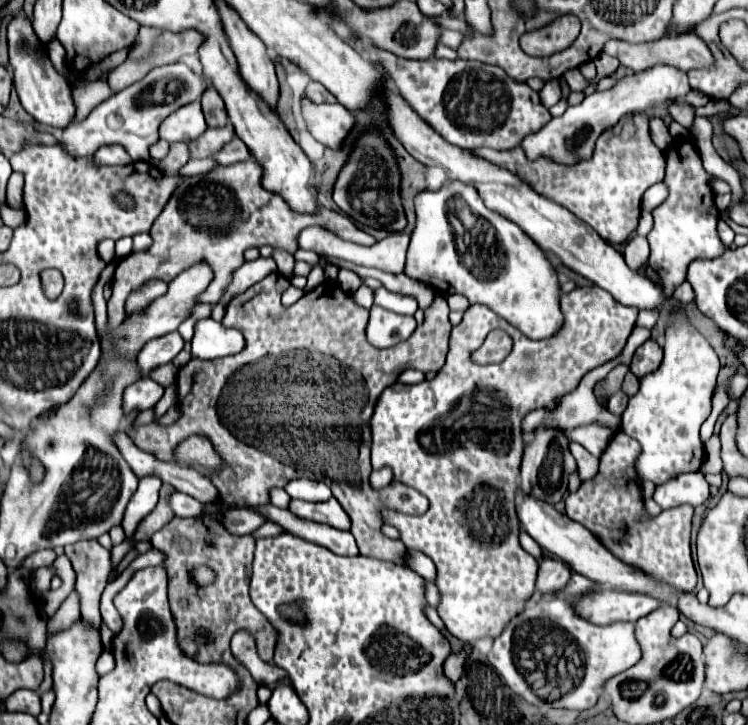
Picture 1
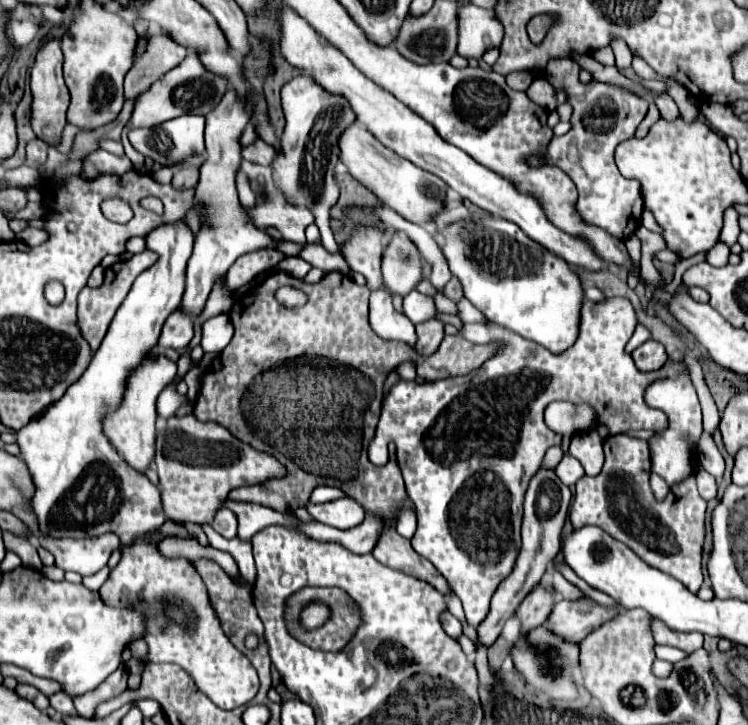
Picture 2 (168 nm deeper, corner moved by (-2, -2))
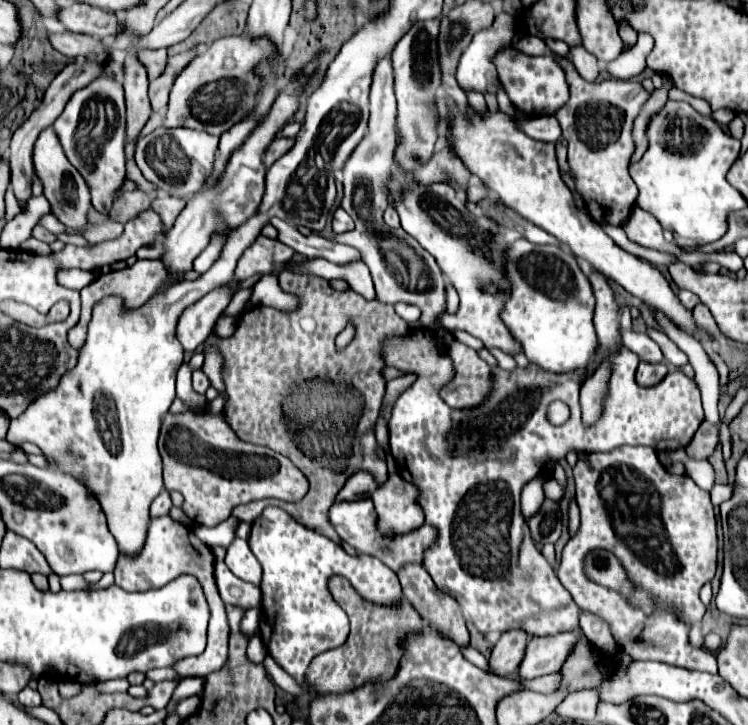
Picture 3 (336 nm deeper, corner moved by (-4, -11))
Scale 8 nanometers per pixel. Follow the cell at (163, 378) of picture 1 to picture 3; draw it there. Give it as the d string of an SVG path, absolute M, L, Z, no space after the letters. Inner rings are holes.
M183 364L177 372L177 398L193 410L197 410L197 408L207 410L207 406L209 406L209 400L203 394L197 394L193 390L193 386L191 386L191 368L187 364Z

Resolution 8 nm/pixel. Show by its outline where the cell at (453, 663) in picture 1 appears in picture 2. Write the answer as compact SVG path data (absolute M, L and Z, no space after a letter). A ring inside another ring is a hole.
M541 467L535 473L535 477L531 479L529 489L525 493L525 503L523 503L525 513L523 513L523 527L521 527L523 547L521 547L517 565L515 565L513 573L495 591L495 595L491 599L491 611L485 617L485 621L477 627L477 641L481 645L491 647L495 643L495 639L499 637L499 633L503 629L503 623L517 611L519 603L529 595L529 591L535 587L535 583L541 581L547 565L559 553L559 549L561 549L559 533L563 529L563 523L565 523L565 517L569 511L569 501L571 501L571 491L559 481L555 471Z

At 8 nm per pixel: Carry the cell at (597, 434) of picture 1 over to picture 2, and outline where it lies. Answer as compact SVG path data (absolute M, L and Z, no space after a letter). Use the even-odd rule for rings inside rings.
M555 445L555 447L551 447L547 453L545 453L545 459L543 459L543 465L547 465L547 467L555 467L561 459L563 459L563 449L561 449L561 445Z

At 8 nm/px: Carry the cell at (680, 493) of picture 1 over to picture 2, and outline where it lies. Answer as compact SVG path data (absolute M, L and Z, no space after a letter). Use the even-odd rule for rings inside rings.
M697 471L695 473L695 477L697 477L697 487L699 487L699 495L705 499L705 501L709 501L714 499L717 496L718 487L714 477L711 477L707 471Z

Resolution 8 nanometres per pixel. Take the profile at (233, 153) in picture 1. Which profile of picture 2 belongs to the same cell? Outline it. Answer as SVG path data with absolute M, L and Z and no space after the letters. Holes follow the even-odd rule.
M255 139L251 145L241 149L241 157L245 161L257 163L257 165L271 165L275 159L275 149L267 143L263 143L261 139Z

